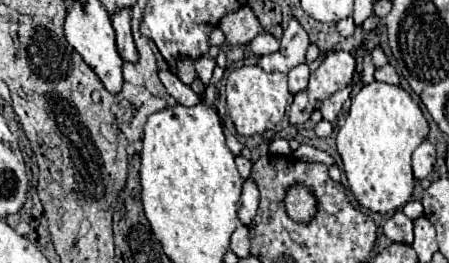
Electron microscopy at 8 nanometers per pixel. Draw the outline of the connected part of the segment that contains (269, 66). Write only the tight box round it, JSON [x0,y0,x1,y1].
[258,18,312,72]

